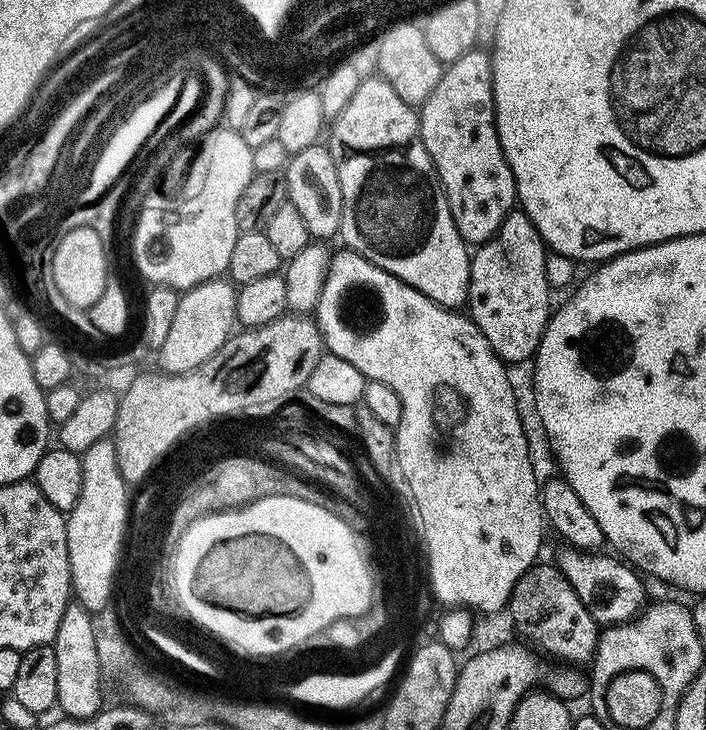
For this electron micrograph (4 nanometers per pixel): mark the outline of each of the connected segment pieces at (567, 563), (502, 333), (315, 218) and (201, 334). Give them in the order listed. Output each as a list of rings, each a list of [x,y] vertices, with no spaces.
[[[571,546],[561,549],[558,567],[598,625],[624,624],[640,615],[646,599],[644,600],[644,584],[640,581],[642,576],[637,569],[615,555],[603,556],[605,553],[600,550],[581,550]]]
[[[516,208],[508,213],[495,235],[471,255],[468,312],[496,356],[506,364],[529,361],[535,355],[551,316],[552,289],[546,278],[547,253],[547,245],[529,216]]]
[[[317,142],[306,146],[306,150],[291,153],[286,175],[288,177],[288,199],[294,202],[294,206],[298,206],[299,212],[302,213],[302,219],[306,221],[306,230],[310,230],[310,234],[317,241],[331,241],[331,236],[335,237],[339,233],[343,214],[342,189],[339,186],[338,170],[335,169],[331,150],[323,143]]]
[[[217,278],[207,280],[198,286],[187,289],[179,297],[177,310],[174,311],[173,321],[170,322],[170,330],[167,331],[166,342],[158,349],[160,356],[159,367],[166,372],[189,372],[206,358],[210,358],[220,349],[229,336],[233,335],[236,319],[236,293],[227,279]]]

